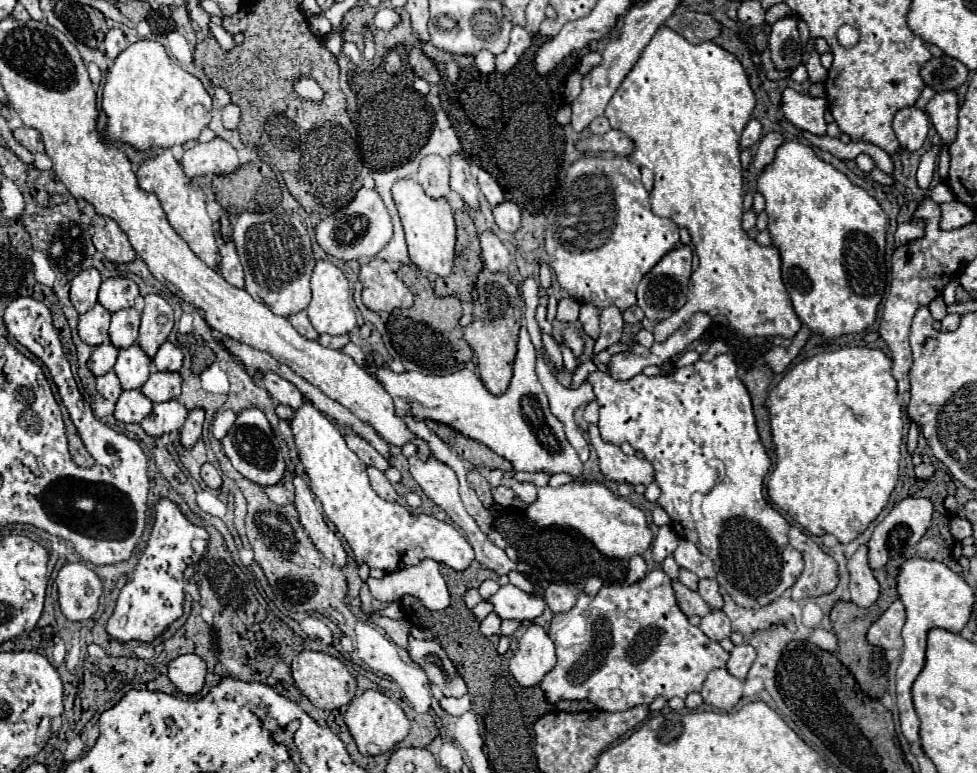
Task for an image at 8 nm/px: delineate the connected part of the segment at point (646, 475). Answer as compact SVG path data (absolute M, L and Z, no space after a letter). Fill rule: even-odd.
M596 424L588 426L590 442L600 458L600 470L606 478L626 484L650 484L654 480L654 468L648 460L638 456L626 456L620 446L608 444L600 438L600 430Z

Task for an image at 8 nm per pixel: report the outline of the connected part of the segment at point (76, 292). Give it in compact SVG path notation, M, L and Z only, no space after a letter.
M96 268L84 270L72 280L70 300L72 300L78 314L88 312L96 304L100 282L102 282L102 278L100 278L100 272Z

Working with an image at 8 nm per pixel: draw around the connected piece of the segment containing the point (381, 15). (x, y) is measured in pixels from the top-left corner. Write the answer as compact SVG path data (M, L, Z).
M380 8L374 16L374 24L382 30L391 30L398 22L400 22L400 16L393 9Z

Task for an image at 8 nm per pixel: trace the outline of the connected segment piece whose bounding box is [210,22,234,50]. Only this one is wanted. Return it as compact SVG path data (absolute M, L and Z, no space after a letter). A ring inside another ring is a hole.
M210 22L210 34L218 40L218 44L220 44L224 50L232 50L232 48L234 48L232 36L230 36L222 26L216 26L216 24Z

